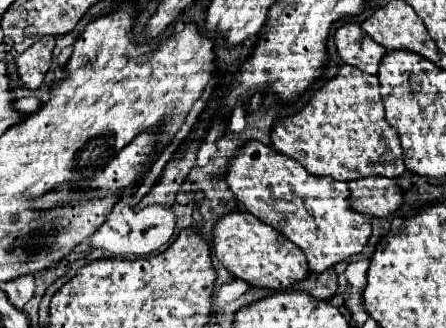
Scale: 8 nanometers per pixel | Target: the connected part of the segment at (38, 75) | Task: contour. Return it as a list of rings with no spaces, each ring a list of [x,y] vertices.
[[[40,38],[32,48],[16,56],[18,74],[24,82],[24,88],[38,90],[44,82],[46,72],[52,66],[52,50],[54,50],[54,38]]]

